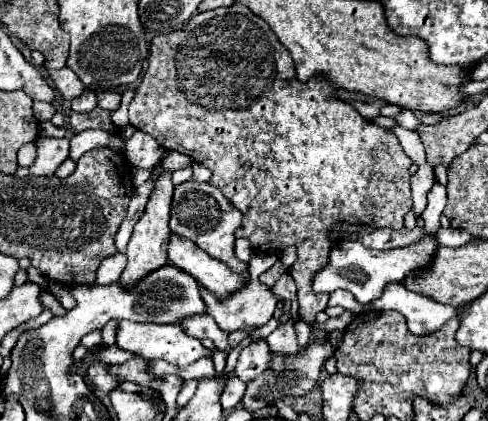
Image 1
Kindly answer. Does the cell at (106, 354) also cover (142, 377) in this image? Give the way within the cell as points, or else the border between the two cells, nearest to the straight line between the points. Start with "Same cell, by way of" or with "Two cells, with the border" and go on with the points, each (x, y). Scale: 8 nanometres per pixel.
Two cells, with the border (110, 366), (122, 365), (123, 363), (130, 361), (133, 357), (136, 356)

